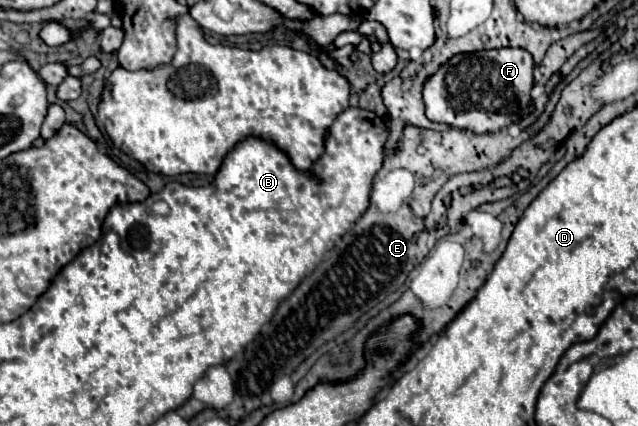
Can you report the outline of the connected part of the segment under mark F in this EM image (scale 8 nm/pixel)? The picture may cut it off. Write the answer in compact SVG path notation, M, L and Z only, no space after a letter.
M506 47L454 55L424 83L422 99L426 105L426 117L474 133L492 133L516 123L534 109L530 99L530 89L534 85L532 69L532 55L524 49Z

